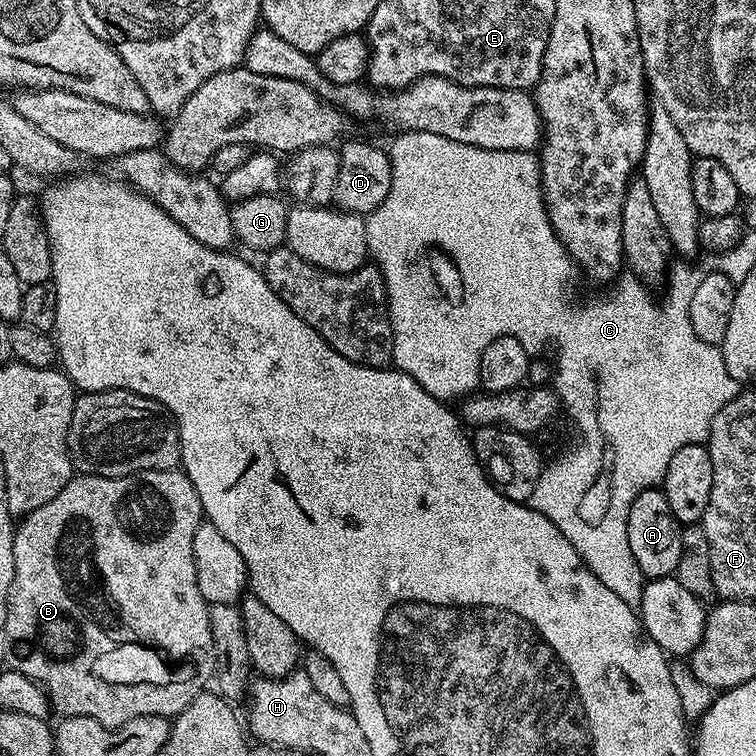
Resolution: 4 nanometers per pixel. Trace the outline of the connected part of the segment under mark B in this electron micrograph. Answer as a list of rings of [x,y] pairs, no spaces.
[[[173,470],[170,472],[134,472],[131,476],[85,476],[83,474],[73,475],[72,481],[68,483],[64,489],[54,498],[50,498],[50,502],[46,502],[46,506],[38,506],[38,510],[34,510],[29,516],[23,517],[15,525],[14,535],[12,537],[12,549],[14,550],[14,578],[12,579],[12,589],[8,592],[8,609],[6,610],[6,622],[2,626],[4,632],[4,656],[8,659],[7,667],[14,672],[26,674],[26,678],[36,681],[45,692],[48,693],[48,702],[53,709],[60,711],[61,717],[66,716],[85,716],[86,718],[94,718],[98,722],[102,722],[102,726],[110,726],[116,728],[120,724],[130,722],[134,718],[142,718],[143,716],[167,716],[174,718],[182,710],[186,710],[186,706],[190,706],[190,702],[199,692],[205,691],[204,684],[213,679],[215,668],[216,650],[214,639],[211,638],[210,618],[208,617],[209,603],[202,598],[202,590],[198,590],[198,578],[194,570],[194,533],[198,531],[198,526],[205,519],[204,507],[198,498],[198,490],[194,490],[194,486],[190,482],[190,478],[182,470]]]

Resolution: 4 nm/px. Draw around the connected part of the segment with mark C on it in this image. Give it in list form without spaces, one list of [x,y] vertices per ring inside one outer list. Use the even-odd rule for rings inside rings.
[[[404,130],[390,147],[392,157],[392,181],[390,182],[390,194],[374,211],[369,212],[364,225],[366,226],[366,238],[368,239],[368,254],[371,263],[380,269],[384,275],[384,294],[388,298],[388,317],[392,323],[392,364],[397,372],[410,374],[414,382],[422,386],[434,398],[445,402],[452,402],[455,396],[467,398],[480,388],[480,363],[482,354],[494,338],[513,336],[522,342],[522,350],[528,352],[529,357],[536,358],[539,352],[549,348],[552,351],[551,363],[554,365],[554,375],[551,377],[551,387],[555,388],[560,397],[561,405],[576,419],[576,432],[580,440],[576,440],[552,465],[541,467],[538,486],[534,486],[530,506],[538,510],[538,514],[546,514],[562,534],[566,534],[566,542],[578,550],[583,558],[584,565],[602,582],[609,590],[614,590],[622,602],[636,606],[639,605],[646,577],[642,570],[638,570],[638,562],[634,562],[634,554],[630,554],[630,538],[626,538],[626,526],[630,518],[630,506],[642,490],[660,488],[666,478],[666,466],[670,466],[670,458],[682,446],[707,443],[710,426],[718,410],[732,401],[740,391],[740,385],[728,382],[729,371],[726,370],[725,359],[722,358],[720,349],[715,344],[704,343],[696,334],[690,324],[689,308],[690,298],[694,290],[698,290],[698,282],[702,282],[704,272],[696,269],[692,262],[676,262],[671,265],[666,277],[668,293],[660,300],[652,304],[652,296],[649,285],[643,280],[631,275],[624,274],[615,281],[613,290],[609,296],[596,296],[581,306],[576,301],[576,276],[578,277],[577,265],[573,264],[572,257],[565,250],[563,242],[556,236],[552,223],[548,217],[548,211],[544,205],[544,188],[540,184],[540,161],[532,152],[515,152],[514,150],[486,150],[476,144],[463,144],[454,142],[451,136],[442,134],[430,134],[429,132],[413,132]]]

